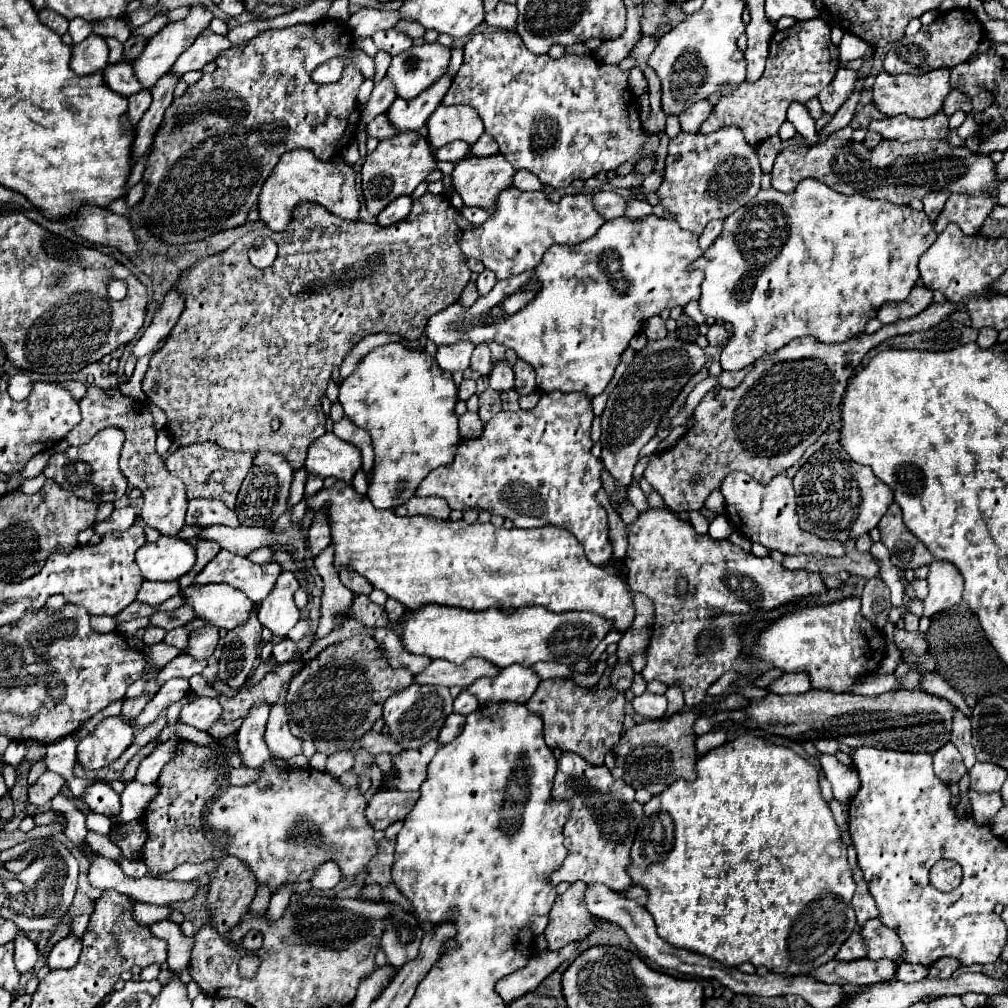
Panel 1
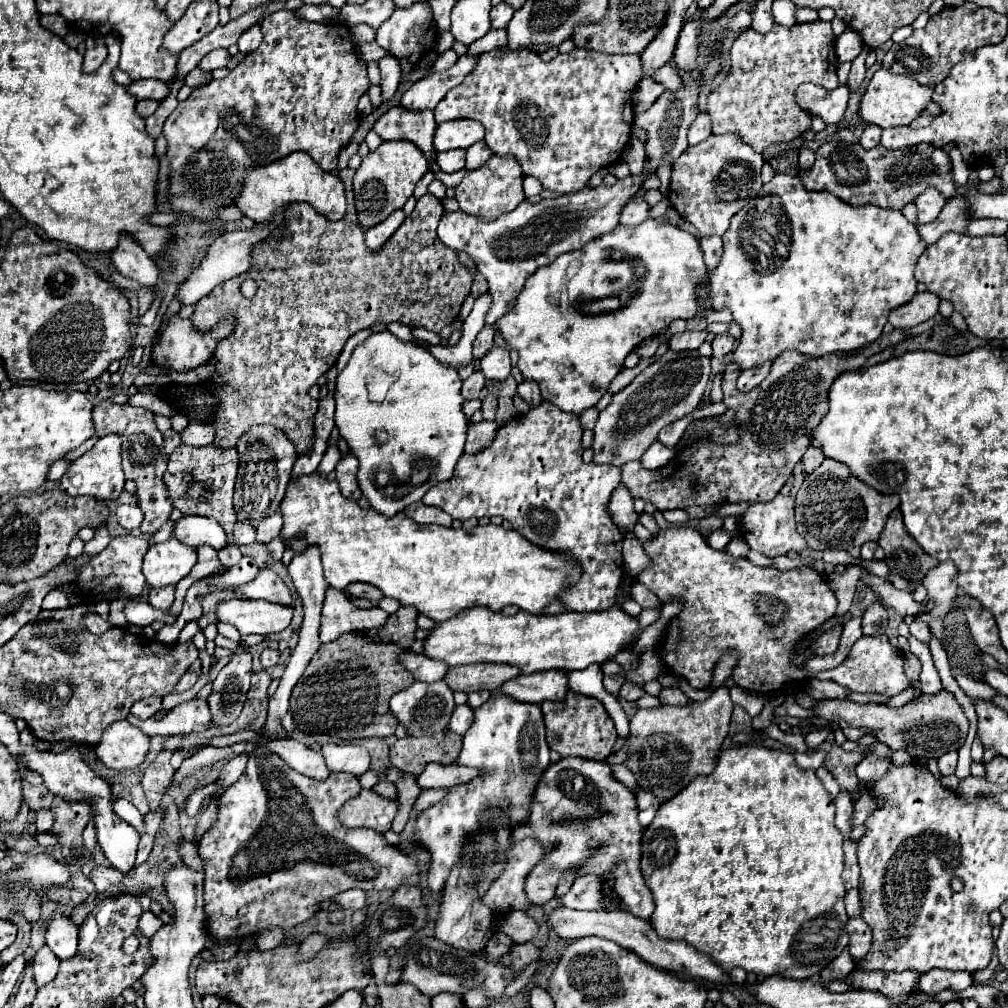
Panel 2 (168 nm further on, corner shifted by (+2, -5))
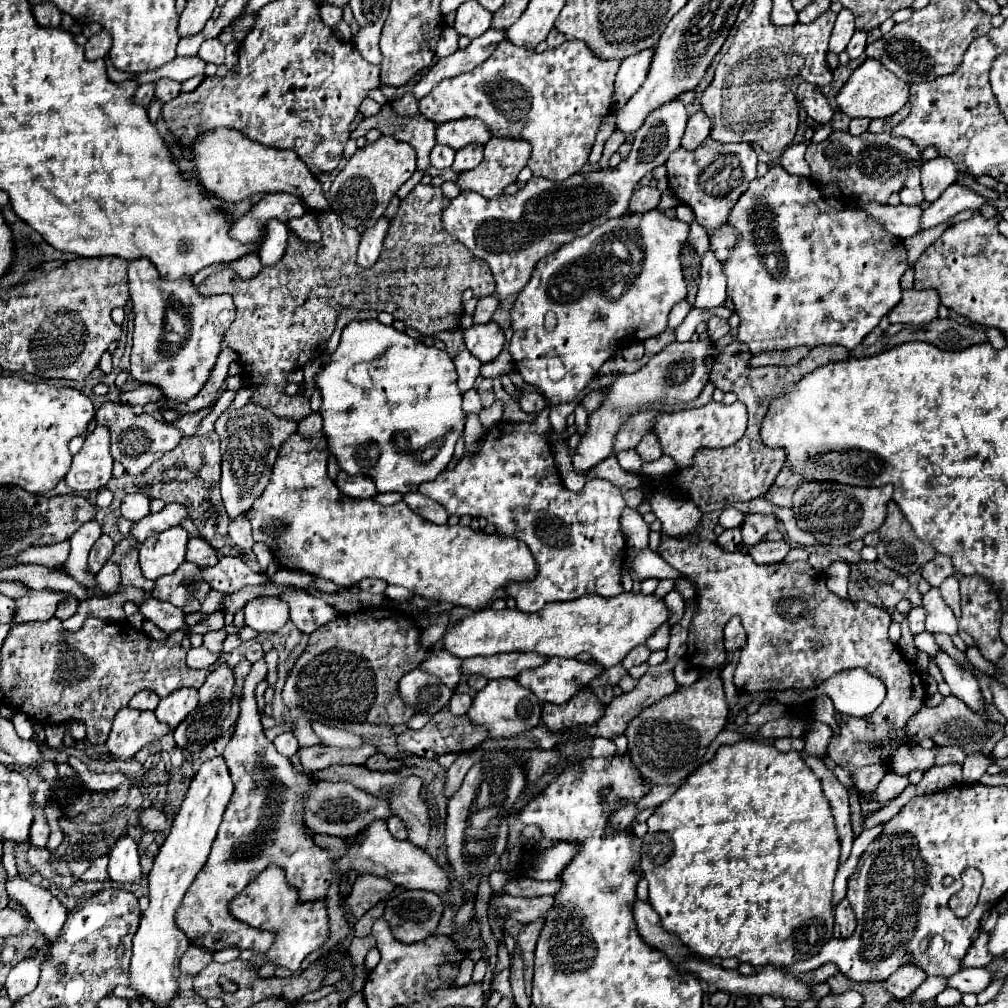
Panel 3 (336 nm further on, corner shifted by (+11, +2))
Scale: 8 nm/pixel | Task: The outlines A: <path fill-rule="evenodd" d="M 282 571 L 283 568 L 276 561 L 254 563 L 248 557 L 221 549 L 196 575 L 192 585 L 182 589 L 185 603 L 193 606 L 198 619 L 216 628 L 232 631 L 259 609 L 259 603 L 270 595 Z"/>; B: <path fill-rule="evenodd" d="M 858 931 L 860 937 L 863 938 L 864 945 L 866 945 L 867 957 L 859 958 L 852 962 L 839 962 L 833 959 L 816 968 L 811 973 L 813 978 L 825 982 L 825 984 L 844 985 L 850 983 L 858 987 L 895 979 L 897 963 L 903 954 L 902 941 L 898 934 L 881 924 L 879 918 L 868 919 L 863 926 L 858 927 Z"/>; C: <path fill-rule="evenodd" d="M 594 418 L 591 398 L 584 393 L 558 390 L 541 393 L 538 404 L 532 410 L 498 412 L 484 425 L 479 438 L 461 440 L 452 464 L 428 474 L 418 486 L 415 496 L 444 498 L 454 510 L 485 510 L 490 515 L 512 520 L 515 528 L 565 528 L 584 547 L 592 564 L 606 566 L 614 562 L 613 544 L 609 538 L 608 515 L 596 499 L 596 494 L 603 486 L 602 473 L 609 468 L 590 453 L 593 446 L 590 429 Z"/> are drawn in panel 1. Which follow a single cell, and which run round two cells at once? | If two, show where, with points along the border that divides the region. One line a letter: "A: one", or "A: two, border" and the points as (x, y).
A: two, border (192, 584), (199, 586), (206, 583), (232, 585), (258, 603)
B: two, border (867, 957), (872, 959), (888, 957), (897, 962)
C: one

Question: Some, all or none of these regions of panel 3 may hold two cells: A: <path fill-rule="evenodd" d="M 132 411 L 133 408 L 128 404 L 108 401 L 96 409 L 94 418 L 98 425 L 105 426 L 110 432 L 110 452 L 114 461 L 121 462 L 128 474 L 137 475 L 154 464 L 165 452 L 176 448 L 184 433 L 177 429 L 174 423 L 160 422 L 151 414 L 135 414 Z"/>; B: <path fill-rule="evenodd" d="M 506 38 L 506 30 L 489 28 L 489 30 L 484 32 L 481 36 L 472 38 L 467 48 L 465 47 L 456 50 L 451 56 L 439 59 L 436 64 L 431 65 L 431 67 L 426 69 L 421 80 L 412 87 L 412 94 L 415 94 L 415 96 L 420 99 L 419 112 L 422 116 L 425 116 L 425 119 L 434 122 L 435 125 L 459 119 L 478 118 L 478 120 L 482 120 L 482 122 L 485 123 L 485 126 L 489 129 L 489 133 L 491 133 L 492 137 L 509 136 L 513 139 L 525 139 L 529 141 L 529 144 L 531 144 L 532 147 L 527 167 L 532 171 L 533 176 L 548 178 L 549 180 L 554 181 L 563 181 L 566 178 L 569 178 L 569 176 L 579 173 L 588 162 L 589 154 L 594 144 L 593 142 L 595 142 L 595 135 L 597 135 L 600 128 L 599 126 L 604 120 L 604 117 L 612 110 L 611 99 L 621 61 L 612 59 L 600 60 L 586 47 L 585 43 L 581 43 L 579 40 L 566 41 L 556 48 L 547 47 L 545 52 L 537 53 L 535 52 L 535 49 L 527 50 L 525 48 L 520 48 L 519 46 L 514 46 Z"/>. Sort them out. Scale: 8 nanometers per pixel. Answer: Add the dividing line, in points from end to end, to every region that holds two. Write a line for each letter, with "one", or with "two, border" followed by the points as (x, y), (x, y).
A: one
B: two, border (506, 39), (474, 68), (445, 77), (419, 98)

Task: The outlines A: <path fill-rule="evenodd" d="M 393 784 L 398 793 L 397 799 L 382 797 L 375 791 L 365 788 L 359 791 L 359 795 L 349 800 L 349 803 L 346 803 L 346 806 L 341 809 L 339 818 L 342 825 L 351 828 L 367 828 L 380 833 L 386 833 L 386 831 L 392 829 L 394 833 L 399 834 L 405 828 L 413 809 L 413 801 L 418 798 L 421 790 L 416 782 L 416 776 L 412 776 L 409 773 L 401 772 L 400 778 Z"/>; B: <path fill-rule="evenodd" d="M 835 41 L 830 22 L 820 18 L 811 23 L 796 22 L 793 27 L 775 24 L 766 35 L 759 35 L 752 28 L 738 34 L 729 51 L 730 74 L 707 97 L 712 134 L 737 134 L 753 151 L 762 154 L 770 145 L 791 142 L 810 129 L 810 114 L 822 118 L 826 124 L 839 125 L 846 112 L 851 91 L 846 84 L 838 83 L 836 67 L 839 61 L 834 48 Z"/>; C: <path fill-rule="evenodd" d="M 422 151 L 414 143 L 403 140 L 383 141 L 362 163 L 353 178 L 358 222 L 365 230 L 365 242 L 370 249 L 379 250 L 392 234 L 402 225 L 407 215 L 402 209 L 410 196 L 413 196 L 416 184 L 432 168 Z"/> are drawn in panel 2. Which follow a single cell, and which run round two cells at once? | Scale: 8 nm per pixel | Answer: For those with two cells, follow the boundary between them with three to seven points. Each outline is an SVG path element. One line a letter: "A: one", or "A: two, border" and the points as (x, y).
A: two, border (398, 799), (397, 813), (393, 817), (390, 825), (391, 828)
B: two, border (839, 86), (824, 89), (812, 82), (804, 82), (796, 90), (794, 99), (809, 114)
C: two, border (401, 209), (393, 210), (380, 222), (364, 229)

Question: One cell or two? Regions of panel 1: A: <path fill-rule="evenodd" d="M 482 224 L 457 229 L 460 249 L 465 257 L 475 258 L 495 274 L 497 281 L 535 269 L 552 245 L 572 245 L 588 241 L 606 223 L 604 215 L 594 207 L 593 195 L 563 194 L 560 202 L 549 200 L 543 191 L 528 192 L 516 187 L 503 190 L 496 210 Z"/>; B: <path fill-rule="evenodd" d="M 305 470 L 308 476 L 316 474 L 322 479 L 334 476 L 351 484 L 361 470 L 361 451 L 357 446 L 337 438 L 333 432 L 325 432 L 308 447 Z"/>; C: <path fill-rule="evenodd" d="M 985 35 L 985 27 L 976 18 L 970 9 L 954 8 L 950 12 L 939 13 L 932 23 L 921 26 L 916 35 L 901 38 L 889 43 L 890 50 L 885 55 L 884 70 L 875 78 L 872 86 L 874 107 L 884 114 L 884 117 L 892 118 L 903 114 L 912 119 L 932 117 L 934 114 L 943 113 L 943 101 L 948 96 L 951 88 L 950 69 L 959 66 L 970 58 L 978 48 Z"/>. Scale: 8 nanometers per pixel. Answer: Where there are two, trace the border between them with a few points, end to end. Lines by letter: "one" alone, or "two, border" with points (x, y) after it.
A: one
B: one
C: two, border (949, 69), (947, 67), (931, 69), (919, 75), (910, 73), (893, 75), (883, 70)

